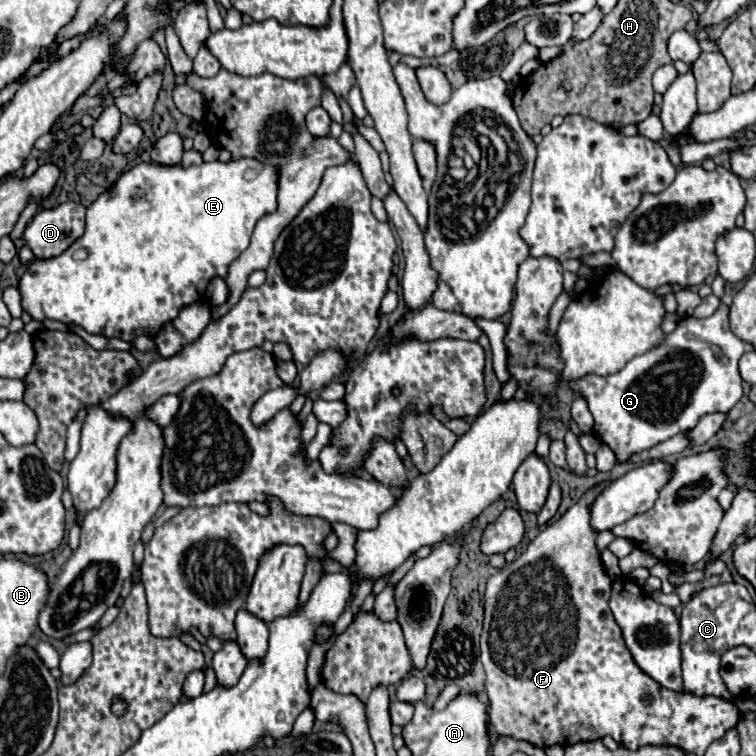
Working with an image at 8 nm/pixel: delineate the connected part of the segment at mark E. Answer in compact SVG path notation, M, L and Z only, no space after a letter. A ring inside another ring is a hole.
M240 158L240 160L230 160L230 162L202 162L202 164L192 164L188 168L174 164L174 166L162 166L162 164L154 164L154 162L142 162L134 168L130 168L128 172L124 172L104 194L100 194L96 198L96 202L88 208L86 212L86 232L80 240L76 240L62 256L52 258L52 260L34 260L26 274L20 278L20 294L22 294L22 308L26 312L30 312L30 316L34 320L44 320L44 318L52 318L52 320L60 320L64 324L78 324L82 326L86 332L90 334L102 334L102 336L116 336L122 338L126 342L132 342L136 336L150 336L154 338L160 328L164 324L168 324L170 320L174 320L174 316L178 316L178 312L184 306L196 304L200 300L200 296L206 292L208 284L212 278L222 276L226 278L228 266L248 248L254 224L276 210L276 194L278 194L278 166L272 164L262 164L254 158ZM78 248L88 248L90 256L86 260L74 260L74 250Z

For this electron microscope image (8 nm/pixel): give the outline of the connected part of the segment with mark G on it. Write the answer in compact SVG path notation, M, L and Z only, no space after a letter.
M720 304L720 308L708 318L682 318L674 332L666 336L666 340L652 348L650 352L632 358L620 372L610 376L582 376L578 380L570 380L568 386L574 394L580 394L594 416L594 434L600 442L610 446L616 454L618 462L630 460L632 454L642 450L650 450L656 444L672 438L682 430L694 428L704 414L710 412L728 412L742 398L742 378L738 372L738 360L744 352L750 352L752 346L734 336L728 320L728 306Z

